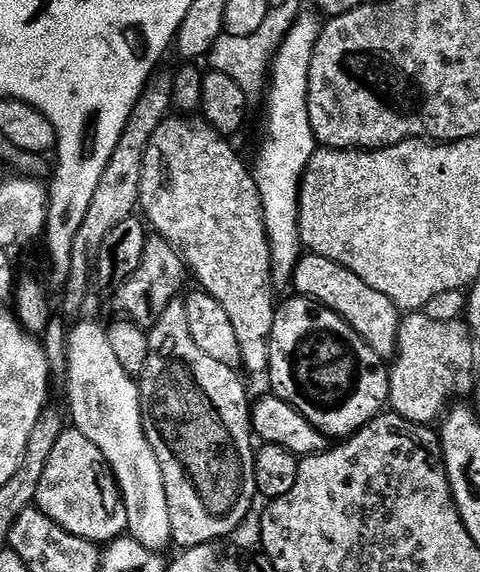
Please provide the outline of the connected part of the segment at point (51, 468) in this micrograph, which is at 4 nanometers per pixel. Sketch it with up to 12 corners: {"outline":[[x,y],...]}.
{"outline":[[61,429],[35,509],[87,542],[128,529],[106,456]]}

